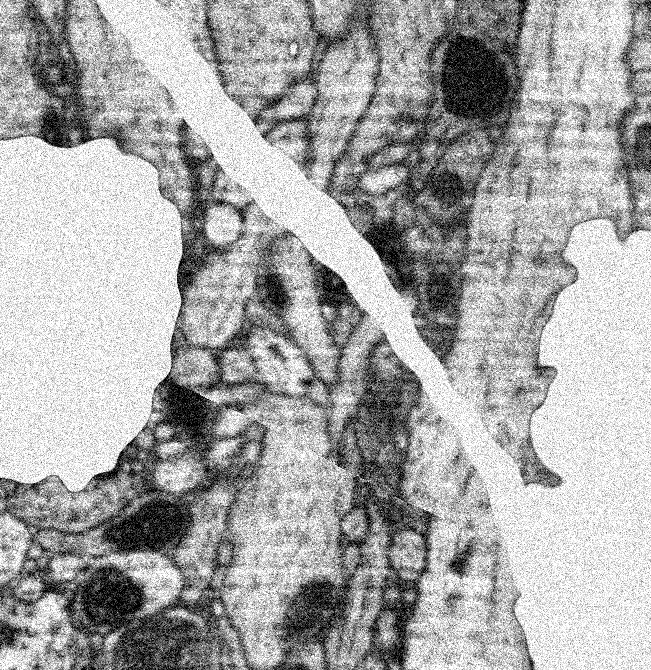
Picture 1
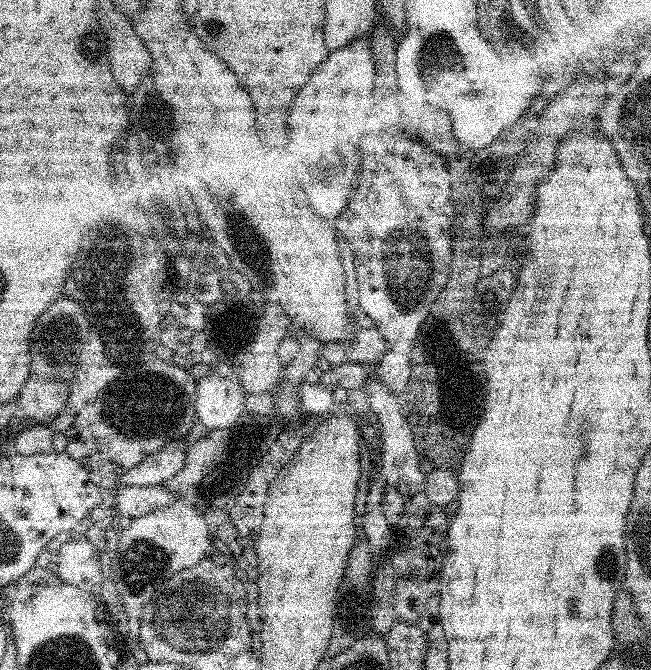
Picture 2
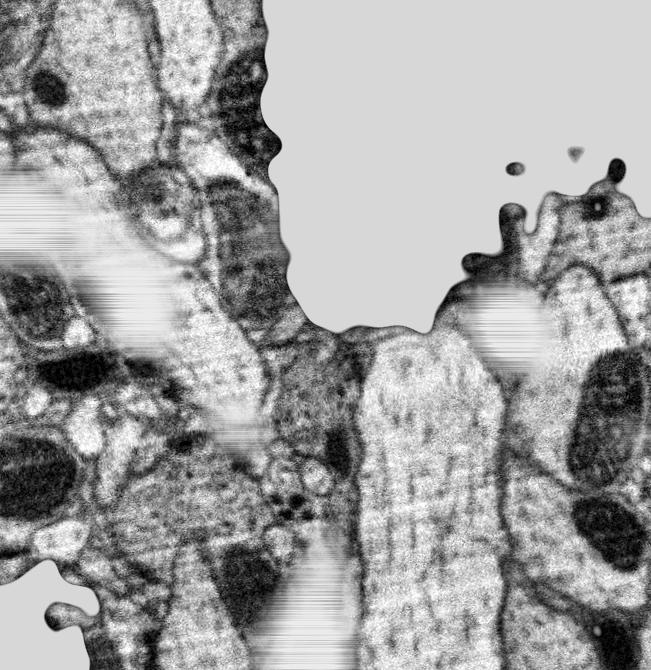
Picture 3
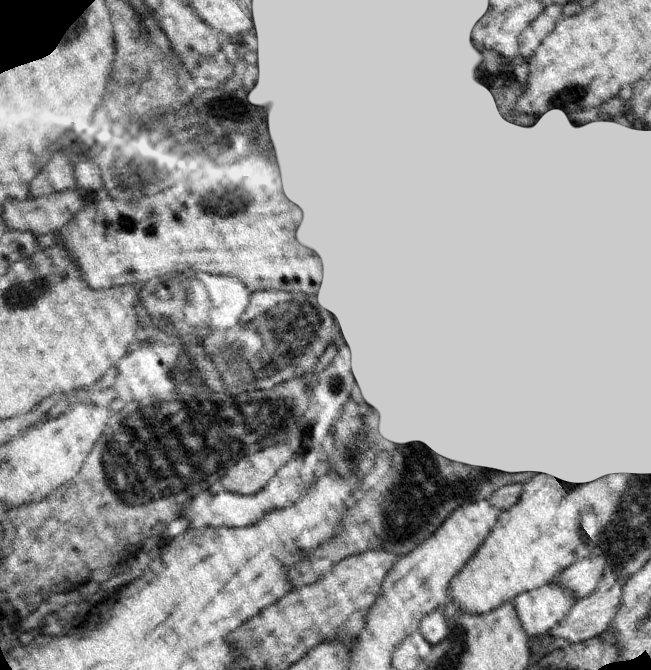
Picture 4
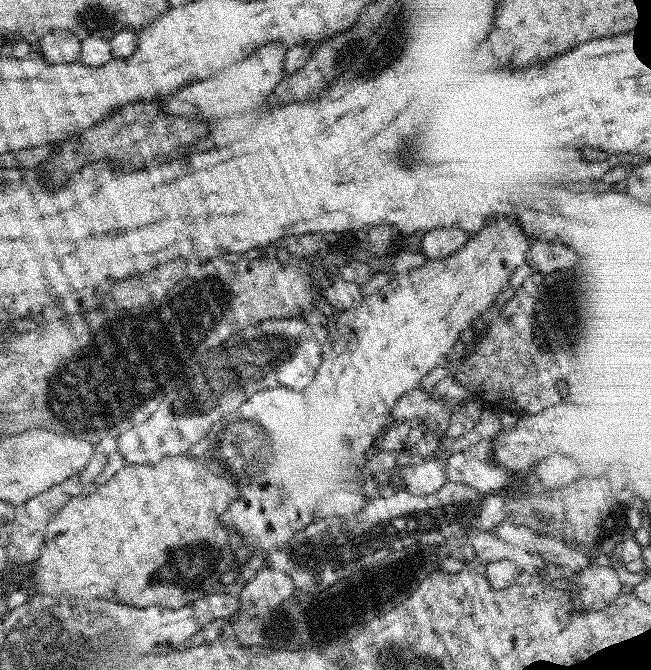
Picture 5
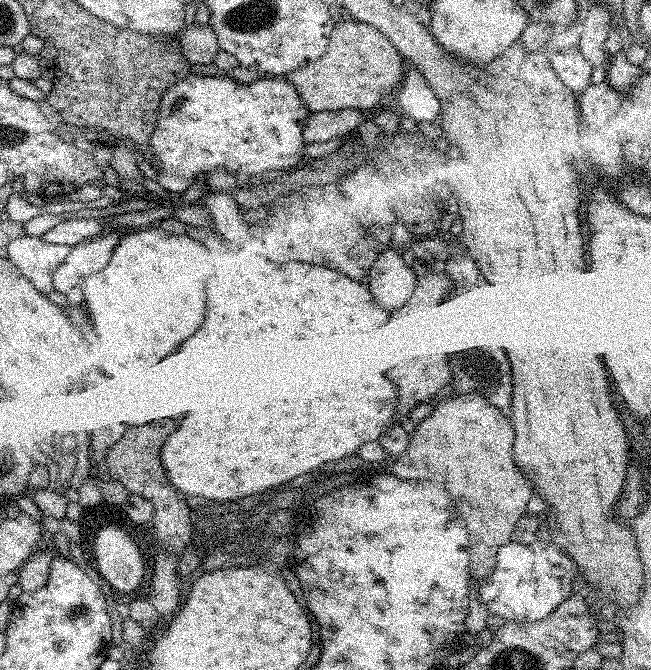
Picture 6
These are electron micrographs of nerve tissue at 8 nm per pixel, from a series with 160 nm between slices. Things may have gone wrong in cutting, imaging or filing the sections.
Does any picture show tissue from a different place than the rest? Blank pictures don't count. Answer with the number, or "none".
6

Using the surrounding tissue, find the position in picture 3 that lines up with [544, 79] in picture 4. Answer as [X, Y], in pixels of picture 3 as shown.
[189, 633]

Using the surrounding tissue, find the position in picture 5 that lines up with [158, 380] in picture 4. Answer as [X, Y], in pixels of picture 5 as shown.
[160, 422]

